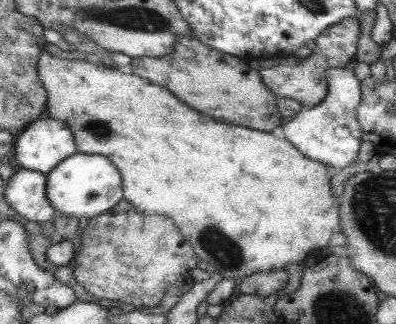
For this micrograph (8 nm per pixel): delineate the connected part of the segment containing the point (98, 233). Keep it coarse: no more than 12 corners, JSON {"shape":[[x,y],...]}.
{"shape":[[122,200],[91,219],[76,279],[162,306],[202,266],[164,215]]}

